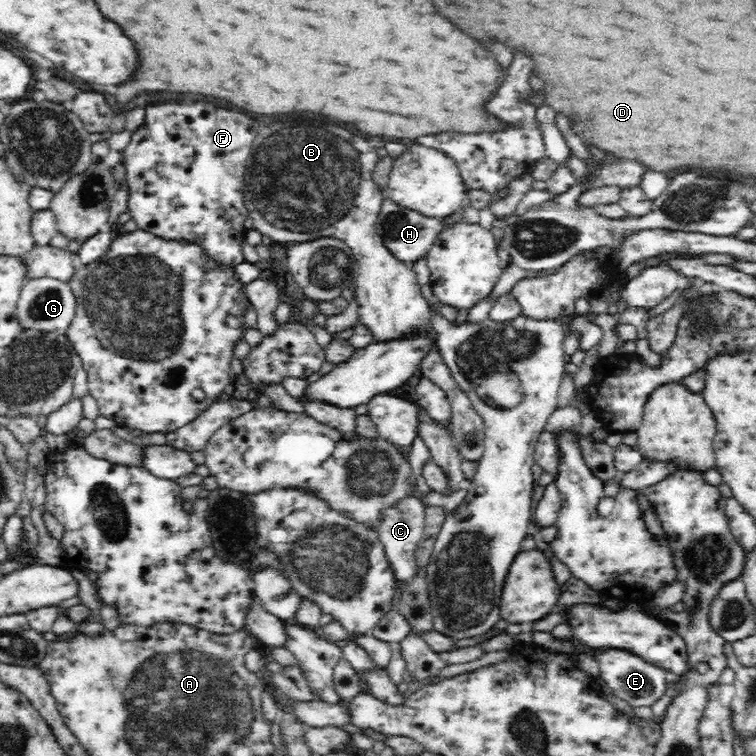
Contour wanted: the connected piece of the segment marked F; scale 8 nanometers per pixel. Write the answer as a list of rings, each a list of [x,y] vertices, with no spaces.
[[[164,102],[146,106],[145,120],[133,134],[123,151],[126,167],[125,185],[128,191],[128,208],[139,230],[165,240],[187,241],[206,253],[220,267],[234,267],[245,262],[242,244],[247,229],[244,220],[250,216],[245,207],[244,174],[246,160],[254,145],[260,126],[244,112],[218,108],[208,102]]]

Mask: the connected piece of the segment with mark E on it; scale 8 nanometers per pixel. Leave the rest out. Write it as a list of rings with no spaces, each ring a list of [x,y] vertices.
[[[609,649],[597,657],[600,670],[600,678],[606,682],[617,694],[619,699],[624,700],[630,707],[652,706],[666,692],[666,682],[669,672],[652,665],[640,656],[634,655],[623,649]]]

